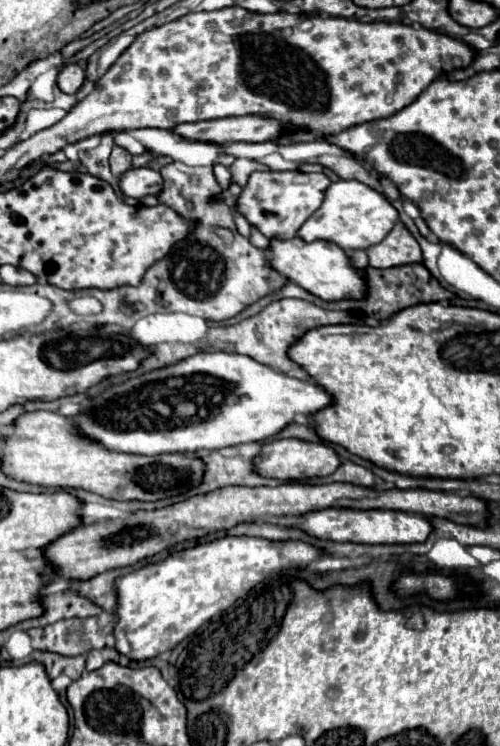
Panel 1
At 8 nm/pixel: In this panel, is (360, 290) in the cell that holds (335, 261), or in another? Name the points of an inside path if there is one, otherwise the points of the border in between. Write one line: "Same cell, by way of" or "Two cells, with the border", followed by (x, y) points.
Same cell, by way of (343, 277)

